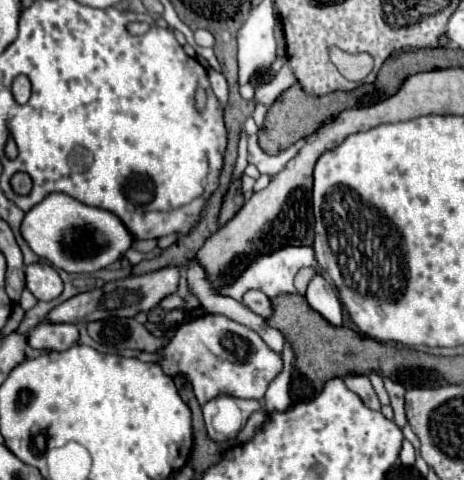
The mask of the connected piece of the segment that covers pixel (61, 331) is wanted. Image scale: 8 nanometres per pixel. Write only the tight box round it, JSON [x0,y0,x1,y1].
[29,321,79,351]

